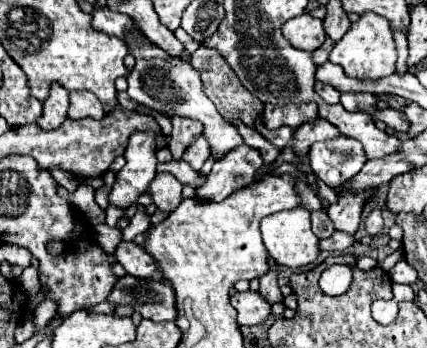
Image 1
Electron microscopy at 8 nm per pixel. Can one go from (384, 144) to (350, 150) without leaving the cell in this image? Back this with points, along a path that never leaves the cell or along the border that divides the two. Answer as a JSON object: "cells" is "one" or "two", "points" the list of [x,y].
{"cells":"two","points":[[346,137],[351,137],[352,139],[358,140],[363,145],[363,150],[365,151],[366,157],[369,160]]}

